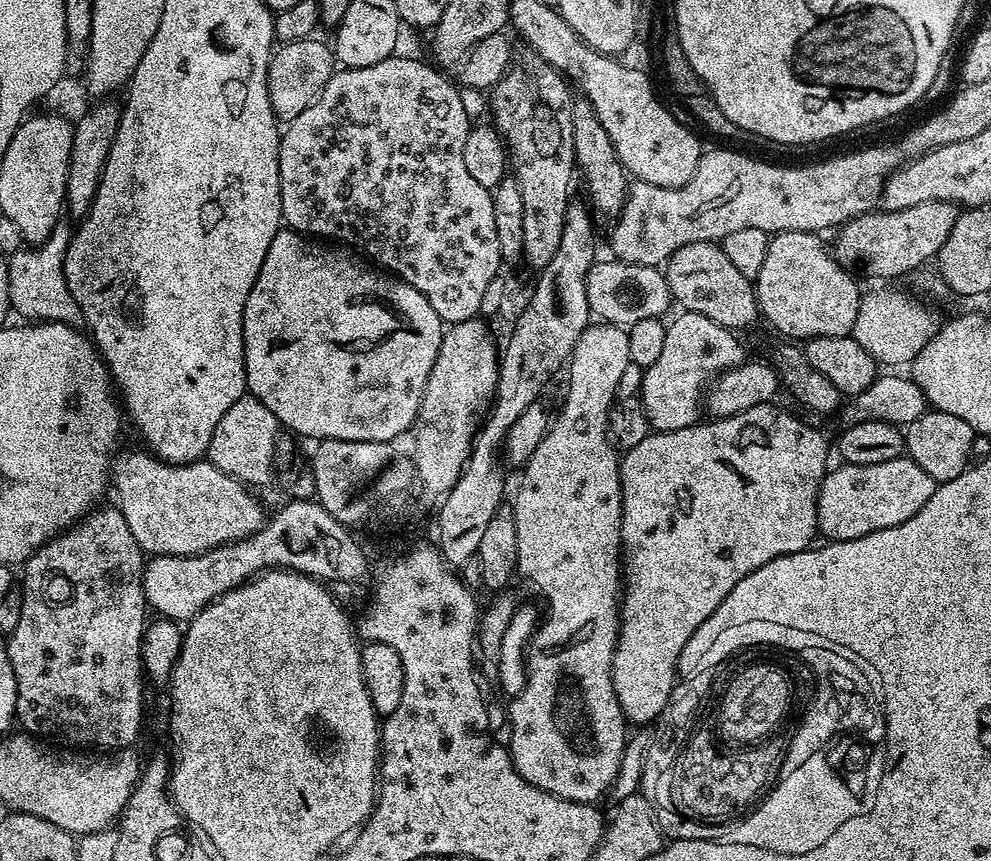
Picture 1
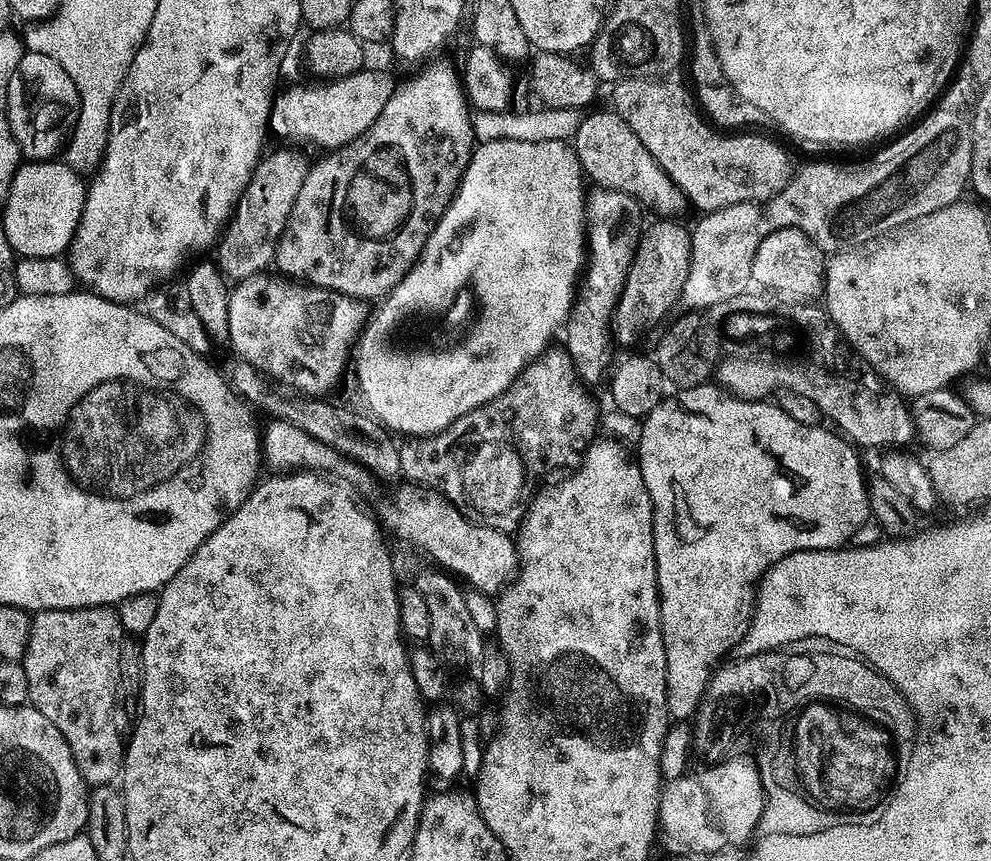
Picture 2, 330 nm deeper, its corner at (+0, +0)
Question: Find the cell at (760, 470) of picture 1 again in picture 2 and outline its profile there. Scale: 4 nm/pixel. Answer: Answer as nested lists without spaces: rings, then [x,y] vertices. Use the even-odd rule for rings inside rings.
[[[715,383],[699,384],[693,388],[682,388],[665,395],[658,406],[654,406],[654,410],[650,410],[650,414],[643,417],[640,426],[640,438],[638,447],[640,447],[640,457],[638,463],[640,473],[642,474],[642,482],[646,482],[646,490],[650,494],[650,502],[652,503],[652,533],[654,534],[654,554],[656,555],[656,590],[660,594],[660,625],[662,626],[662,638],[664,639],[664,649],[666,650],[666,690],[668,691],[668,714],[673,721],[688,722],[696,715],[697,708],[707,690],[707,686],[714,676],[714,667],[712,664],[719,665],[725,659],[724,651],[727,648],[735,649],[740,643],[741,638],[748,632],[748,626],[752,622],[752,610],[756,603],[756,593],[763,575],[768,569],[774,567],[783,556],[789,556],[795,552],[809,552],[810,550],[822,550],[823,548],[838,548],[847,545],[852,539],[854,530],[858,530],[868,519],[870,511],[868,506],[868,486],[866,483],[866,472],[860,469],[860,460],[856,457],[857,449],[843,435],[837,434],[835,431],[827,432],[824,426],[802,426],[802,422],[794,422],[794,418],[790,418],[790,414],[786,414],[786,410],[782,410],[779,403],[765,402],[762,400],[738,400],[735,397],[722,394],[721,389]]]

